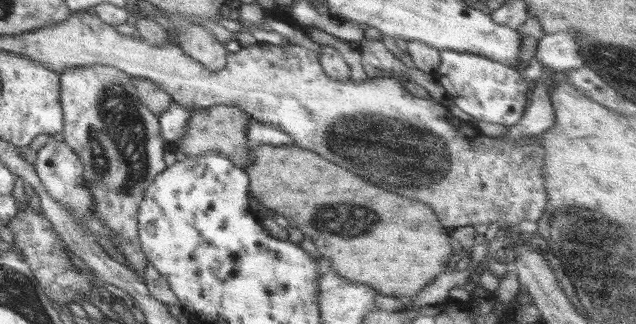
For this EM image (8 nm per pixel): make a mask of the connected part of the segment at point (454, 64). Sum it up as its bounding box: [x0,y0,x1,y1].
[431,49,530,127]

